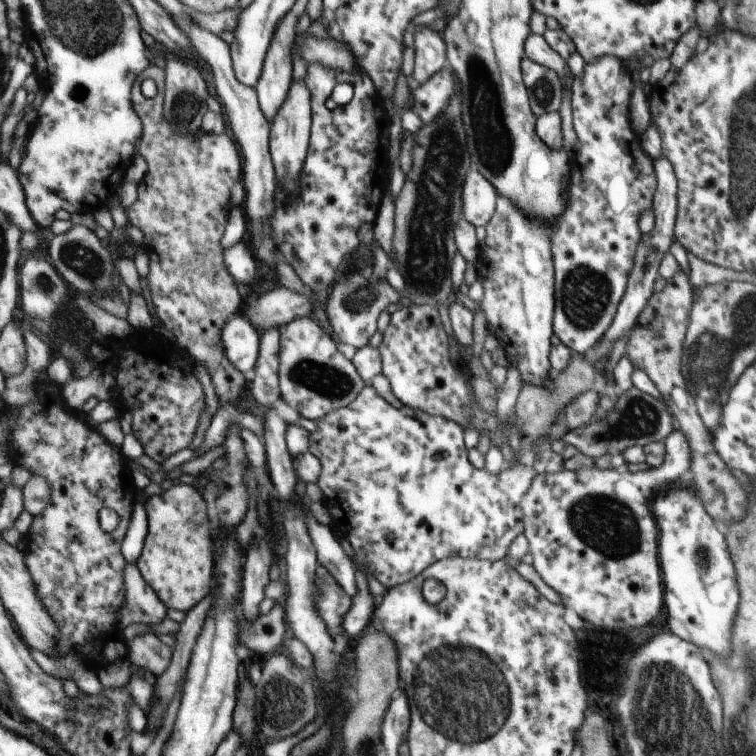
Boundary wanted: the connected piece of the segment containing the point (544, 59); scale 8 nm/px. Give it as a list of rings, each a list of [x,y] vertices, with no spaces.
[[[531,34],[531,36],[527,36],[525,42],[523,42],[523,50],[525,51],[525,57],[541,64],[541,66],[555,70],[555,74],[559,74],[559,78],[563,78],[563,84],[571,86],[573,76],[567,68],[568,60],[563,60],[562,56],[551,50],[551,47],[547,46],[547,42],[543,40],[541,35]]]

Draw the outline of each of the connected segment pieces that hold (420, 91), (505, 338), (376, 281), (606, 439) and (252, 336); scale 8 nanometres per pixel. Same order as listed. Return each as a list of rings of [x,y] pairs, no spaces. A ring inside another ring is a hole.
[[[445,66],[415,90],[410,90],[409,107],[422,126],[431,124],[441,110],[447,108],[454,93],[454,82],[451,70]]]
[[[498,194],[491,218],[484,226],[486,235],[481,243],[480,255],[474,262],[476,278],[483,287],[483,296],[479,302],[462,298],[461,303],[472,313],[480,310],[486,317],[488,334],[498,341],[499,348],[505,352],[510,366],[519,372],[521,385],[543,387],[553,378],[551,370],[551,320],[556,310],[556,300],[553,296],[553,263],[549,250],[549,227],[540,219],[529,219],[504,196]]]
[[[375,246],[371,252],[371,274],[369,274],[369,278],[363,278],[363,274],[359,274],[355,260],[353,260],[353,256],[357,252],[359,252],[359,248],[344,262],[344,267],[341,266],[338,269],[337,277],[328,290],[323,304],[325,315],[333,329],[333,335],[336,336],[339,343],[353,346],[355,349],[365,347],[369,336],[375,332],[377,314],[388,304],[397,303],[402,295],[393,290],[385,280],[385,273],[389,269],[391,257],[385,254],[379,246]]]
[[[631,387],[627,391],[619,393],[618,401],[608,413],[601,414],[599,419],[591,420],[584,426],[569,430],[564,435],[561,435],[560,439],[561,442],[565,442],[566,445],[571,445],[573,448],[576,448],[579,453],[593,459],[602,454],[608,453],[608,450],[613,450],[613,448],[620,451],[629,447],[640,449],[646,444],[663,441],[672,431],[673,422],[673,415],[668,409],[668,406],[661,399],[655,399],[647,393],[643,393],[635,387]]]
[[[235,314],[227,322],[223,330],[223,348],[227,354],[227,360],[235,367],[235,370],[247,372],[253,369],[257,359],[257,346],[259,346],[260,330],[255,330],[247,318]]]

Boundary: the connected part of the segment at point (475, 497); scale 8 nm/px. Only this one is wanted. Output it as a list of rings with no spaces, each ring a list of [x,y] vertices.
[[[364,385],[359,394],[347,406],[333,410],[317,422],[317,428],[307,434],[307,451],[313,454],[322,466],[321,476],[316,482],[317,487],[325,495],[325,500],[332,498],[337,501],[342,509],[343,516],[339,516],[339,522],[343,526],[344,538],[353,550],[351,562],[354,569],[362,571],[367,576],[375,578],[386,589],[398,586],[417,574],[422,574],[427,566],[443,558],[479,558],[488,562],[501,561],[505,553],[509,551],[511,542],[521,534],[525,522],[521,522],[522,508],[519,508],[525,496],[526,490],[530,488],[530,482],[536,473],[531,467],[517,465],[509,468],[502,467],[495,474],[488,473],[485,469],[475,468],[466,455],[467,449],[463,445],[463,429],[456,422],[443,419],[439,416],[429,416],[421,410],[413,410],[409,406],[402,405],[401,408],[393,408],[381,398],[370,385]]]

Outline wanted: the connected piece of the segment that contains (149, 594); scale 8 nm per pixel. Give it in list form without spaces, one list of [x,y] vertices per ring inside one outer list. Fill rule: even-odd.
[[[128,564],[125,570],[127,598],[123,610],[119,610],[117,619],[121,627],[131,624],[160,624],[168,618],[169,609],[159,599],[151,584],[144,580],[137,564]]]

